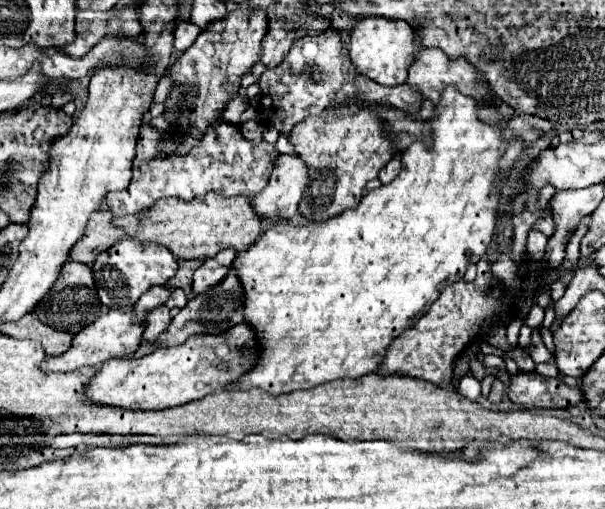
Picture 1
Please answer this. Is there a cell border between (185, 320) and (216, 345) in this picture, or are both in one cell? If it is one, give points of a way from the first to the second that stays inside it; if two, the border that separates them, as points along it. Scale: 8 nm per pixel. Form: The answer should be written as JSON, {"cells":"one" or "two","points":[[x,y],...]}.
{"cells":"two","points":[[131,356],[132,359],[142,358],[152,354],[159,348],[180,346],[196,335],[224,334],[233,326],[244,322]]}

